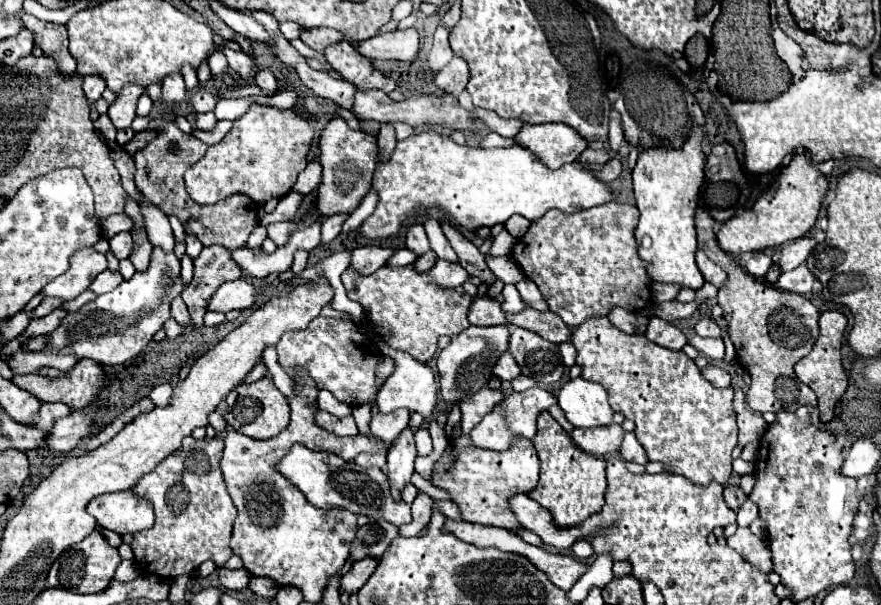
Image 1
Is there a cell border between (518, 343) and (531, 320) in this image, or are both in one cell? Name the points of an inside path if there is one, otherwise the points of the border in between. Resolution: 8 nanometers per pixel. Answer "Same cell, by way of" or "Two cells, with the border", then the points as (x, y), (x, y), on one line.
Two cells, with the border (509, 326), (522, 327), (524, 330), (532, 331), (533, 333), (540, 335), (543, 339), (546, 339), (547, 341), (552, 341), (553, 343), (558, 344)

